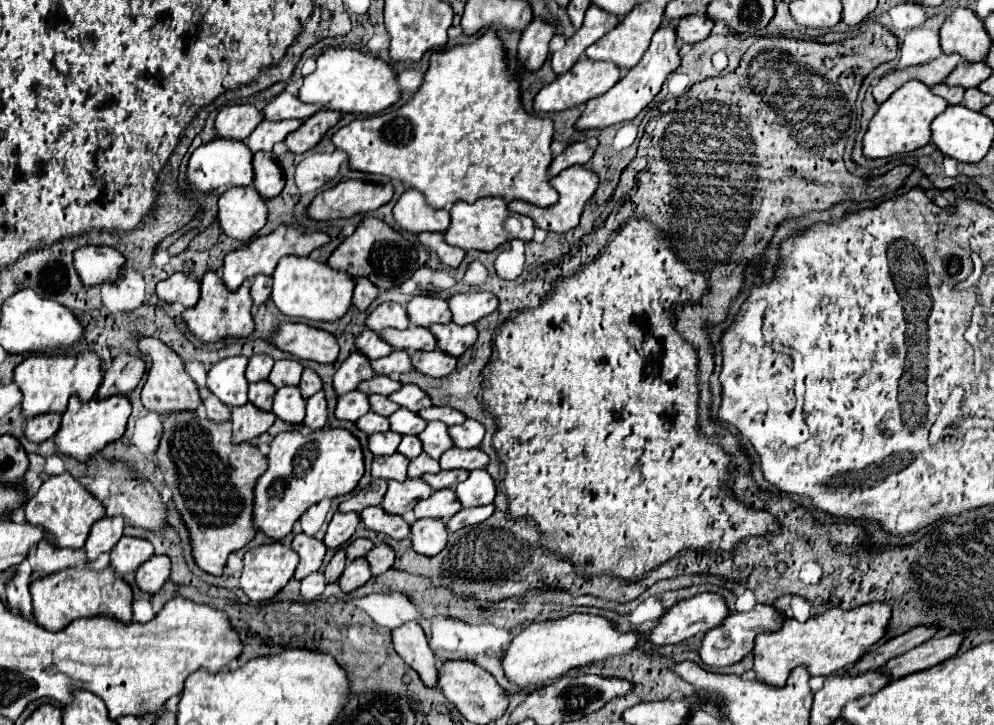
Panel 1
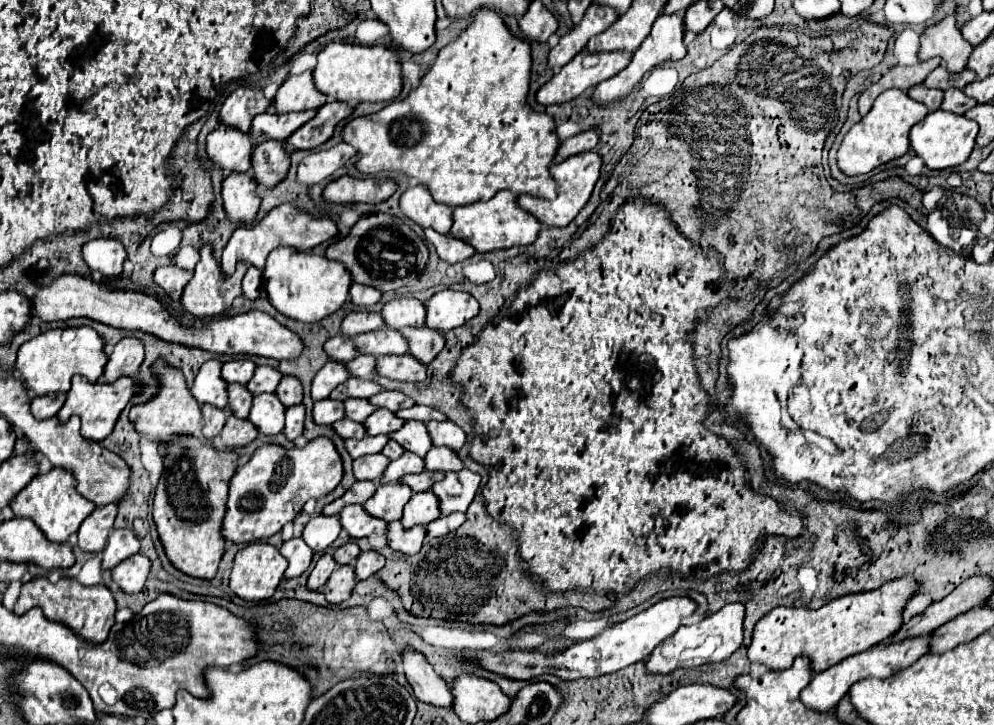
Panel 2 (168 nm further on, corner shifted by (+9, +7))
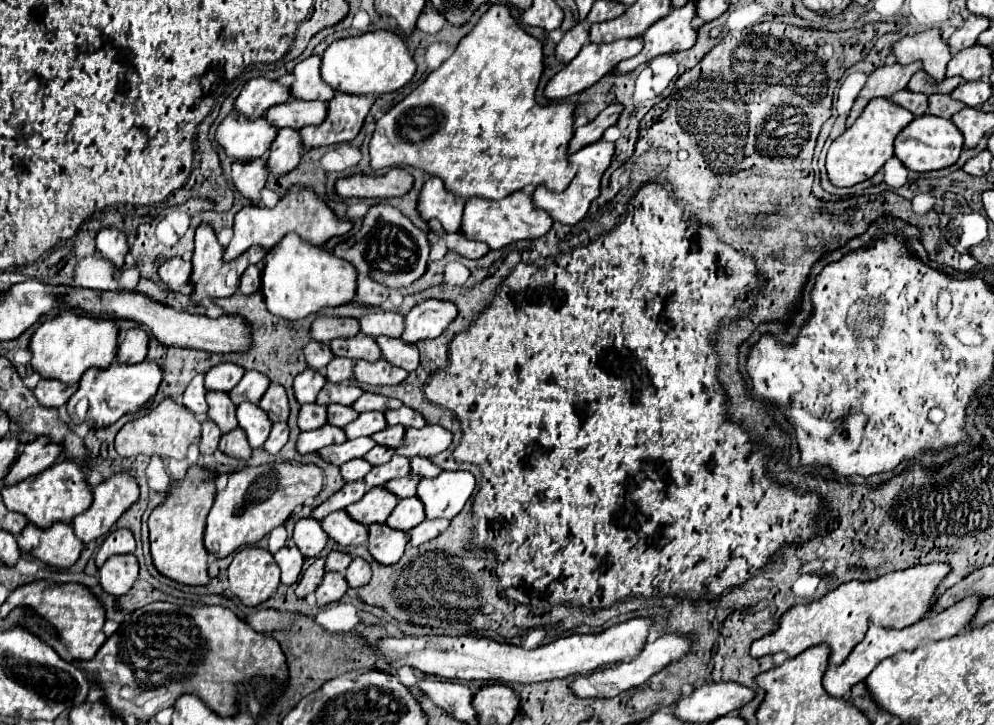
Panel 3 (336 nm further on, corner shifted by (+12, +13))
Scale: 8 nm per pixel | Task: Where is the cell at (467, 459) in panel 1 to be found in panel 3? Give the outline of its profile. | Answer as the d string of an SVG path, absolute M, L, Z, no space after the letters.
M412 457L410 467L412 473L418 473L422 477L436 477L442 471L442 467L438 467L430 457Z

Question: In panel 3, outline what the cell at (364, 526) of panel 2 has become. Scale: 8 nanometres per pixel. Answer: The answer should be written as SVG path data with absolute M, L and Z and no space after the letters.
M342 509L322 519L322 529L338 545L364 545L368 541L366 525L352 521L352 517L348 517L348 513Z

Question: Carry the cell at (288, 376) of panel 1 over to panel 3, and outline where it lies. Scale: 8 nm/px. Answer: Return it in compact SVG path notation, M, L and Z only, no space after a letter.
M246 371L242 381L230 391L230 399L238 405L242 401L252 401L252 403L258 403L260 397L264 395L264 391L268 389L270 385L270 379L260 373L260 371Z

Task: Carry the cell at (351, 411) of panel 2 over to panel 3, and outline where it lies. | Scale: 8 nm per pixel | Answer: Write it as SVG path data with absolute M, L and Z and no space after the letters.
M328 405L328 423L330 425L346 427L356 417L358 417L358 413L350 405Z

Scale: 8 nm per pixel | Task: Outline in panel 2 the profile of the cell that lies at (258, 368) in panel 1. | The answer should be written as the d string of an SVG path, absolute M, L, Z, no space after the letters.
M237 359L237 361L229 361L221 367L221 379L225 383L241 383L247 385L253 377L255 371L255 363L249 359Z

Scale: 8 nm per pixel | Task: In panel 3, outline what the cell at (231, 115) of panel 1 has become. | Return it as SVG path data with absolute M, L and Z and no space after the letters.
M256 77L246 81L240 95L234 101L234 111L244 115L246 119L262 117L268 107L284 103L290 97L288 87L278 85L266 77Z

